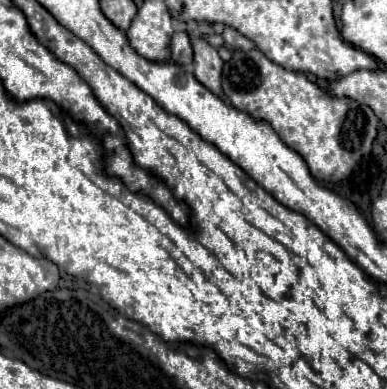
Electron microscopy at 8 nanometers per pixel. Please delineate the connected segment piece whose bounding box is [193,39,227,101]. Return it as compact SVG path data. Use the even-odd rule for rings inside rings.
M193 39L193 51L195 51L195 77L199 83L207 85L207 89L211 89L211 93L215 93L217 97L223 97L223 101L227 101L223 89L221 89L221 67L223 61L217 55L217 51L205 41L205 39Z

